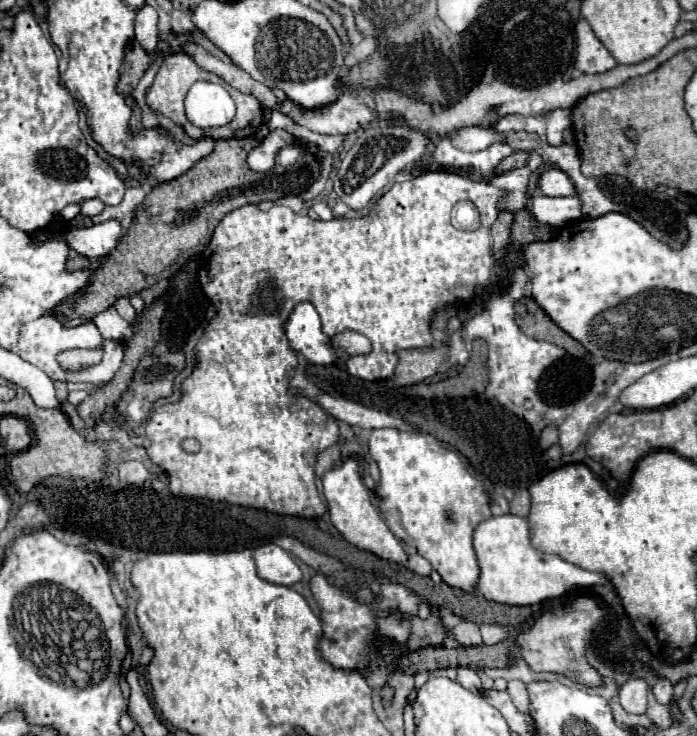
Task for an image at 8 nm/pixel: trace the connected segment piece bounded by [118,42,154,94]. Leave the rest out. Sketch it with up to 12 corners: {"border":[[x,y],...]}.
{"border":[[138,42],[126,46],[118,92],[130,94],[154,54]]}

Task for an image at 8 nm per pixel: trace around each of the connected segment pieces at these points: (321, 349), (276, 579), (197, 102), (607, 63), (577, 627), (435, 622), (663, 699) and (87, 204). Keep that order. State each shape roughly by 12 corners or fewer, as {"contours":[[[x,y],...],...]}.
{"contours":[[[310,302],[284,324],[290,346],[312,364],[334,364],[330,338]],[[276,544],[254,550],[258,576],[290,586],[302,578],[292,556]],[[196,82],[186,116],[198,128],[220,128],[236,114],[228,90]],[[584,18],[576,22],[574,68],[608,72],[614,56]],[[588,596],[544,612],[516,636],[534,672],[590,688],[586,662],[602,609]],[[438,616],[410,618],[408,652],[442,646],[446,628]],[[658,678],[652,686],[656,702],[668,704],[672,698],[672,684]],[[98,199],[82,202],[82,214],[93,217],[101,213],[105,205]]]}

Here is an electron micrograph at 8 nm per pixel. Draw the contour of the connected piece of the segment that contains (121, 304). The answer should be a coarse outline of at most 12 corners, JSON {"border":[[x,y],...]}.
{"border":[[120,298],[114,304],[118,314],[130,324],[138,322],[138,312],[130,300]]}

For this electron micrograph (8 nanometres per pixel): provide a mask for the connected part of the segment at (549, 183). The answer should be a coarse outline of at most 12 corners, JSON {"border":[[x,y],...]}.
{"border":[[556,168],[540,176],[544,196],[572,196],[572,180]]}

